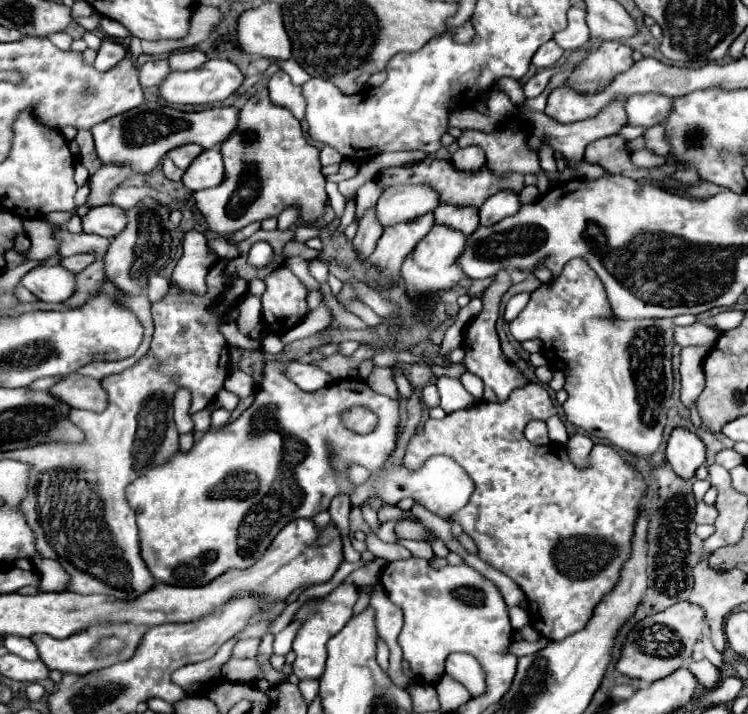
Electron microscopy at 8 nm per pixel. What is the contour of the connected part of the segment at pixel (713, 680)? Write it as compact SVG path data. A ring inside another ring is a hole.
M687 660L685 666L691 672L695 672L695 676L701 680L701 684L703 684L705 690L711 690L711 688L715 688L719 684L719 670L709 660L701 660L701 662Z

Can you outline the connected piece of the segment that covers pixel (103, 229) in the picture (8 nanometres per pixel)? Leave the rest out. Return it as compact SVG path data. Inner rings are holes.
M107 206L107 208L93 208L83 216L83 230L87 234L99 234L105 238L117 236L127 226L125 208Z

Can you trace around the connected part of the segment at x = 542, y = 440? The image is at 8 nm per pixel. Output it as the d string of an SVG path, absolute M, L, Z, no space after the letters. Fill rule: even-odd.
M531 420L527 424L527 440L531 444L547 444L549 438L547 438L547 426L543 420Z

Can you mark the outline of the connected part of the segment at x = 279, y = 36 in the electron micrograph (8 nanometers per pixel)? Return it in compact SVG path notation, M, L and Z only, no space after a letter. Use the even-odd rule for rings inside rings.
M265 2L259 8L243 12L239 18L239 46L249 54L261 54L273 60L291 58L291 42L283 26L281 6Z

